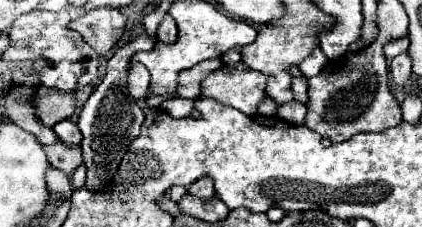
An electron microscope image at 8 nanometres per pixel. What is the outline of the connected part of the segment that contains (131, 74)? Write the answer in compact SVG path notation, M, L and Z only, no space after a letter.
M130 61L128 67L128 91L134 99L142 99L148 95L148 85L150 85L150 75L148 69L142 63Z

